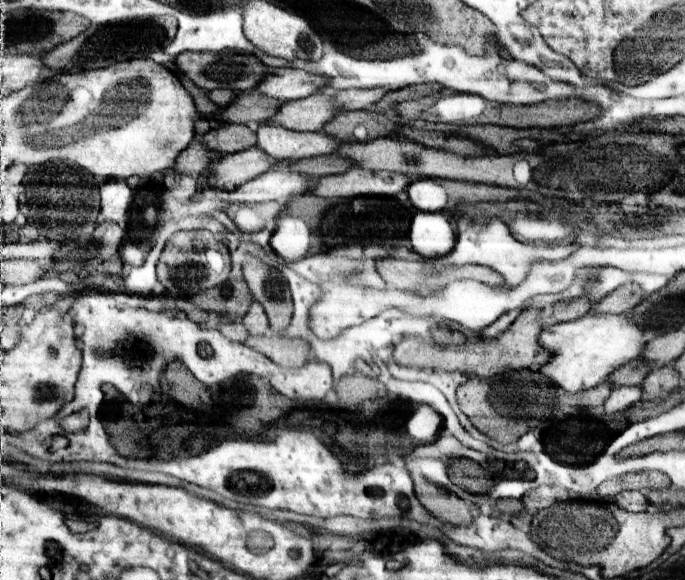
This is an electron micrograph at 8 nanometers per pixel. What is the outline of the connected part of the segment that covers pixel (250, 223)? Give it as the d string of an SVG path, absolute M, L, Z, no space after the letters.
M262 202L262 204L236 204L228 208L228 212L238 230L250 234L270 228L270 224L278 218L280 208L276 202Z

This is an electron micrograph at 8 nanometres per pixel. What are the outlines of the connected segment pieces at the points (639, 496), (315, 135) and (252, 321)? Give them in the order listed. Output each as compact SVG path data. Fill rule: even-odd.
M620 492L618 496L612 498L612 502L628 512L646 512L648 508L648 500L642 492Z
M270 124L258 126L256 148L274 160L300 160L338 150L340 142L324 132L290 132Z
M252 302L248 314L242 318L242 324L246 326L248 334L252 336L262 336L268 332L268 318L264 314L264 308L260 308L260 304Z

